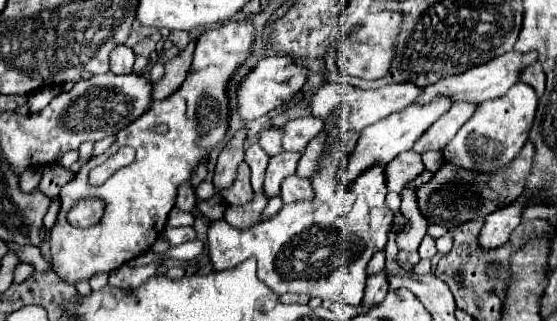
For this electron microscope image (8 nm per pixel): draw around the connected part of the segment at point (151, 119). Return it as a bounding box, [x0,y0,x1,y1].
[49,20,255,284]

